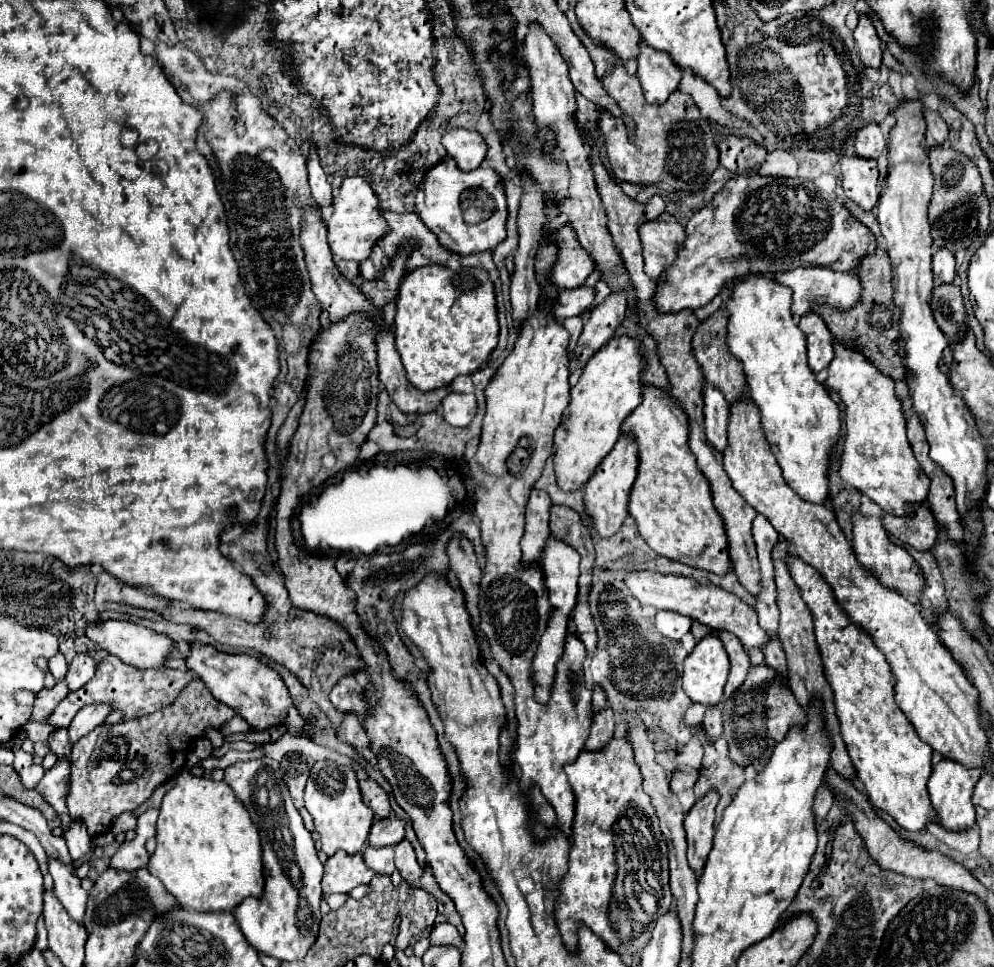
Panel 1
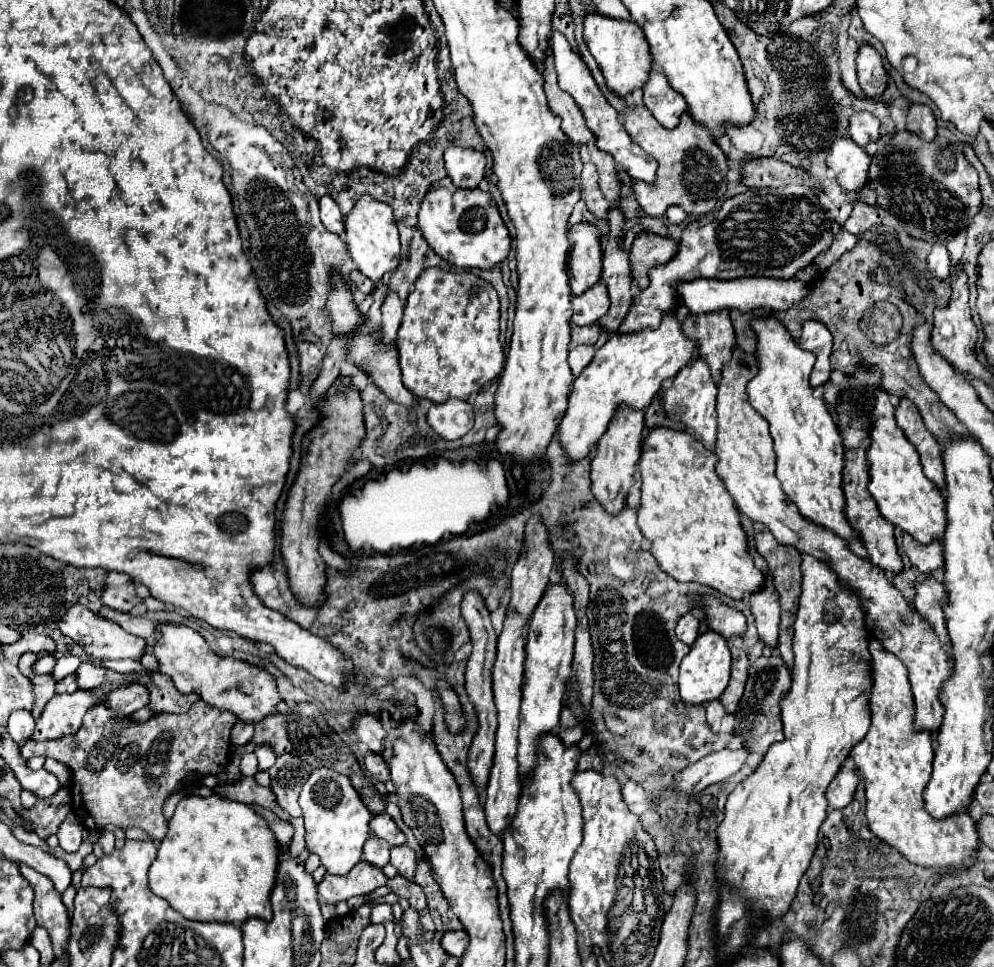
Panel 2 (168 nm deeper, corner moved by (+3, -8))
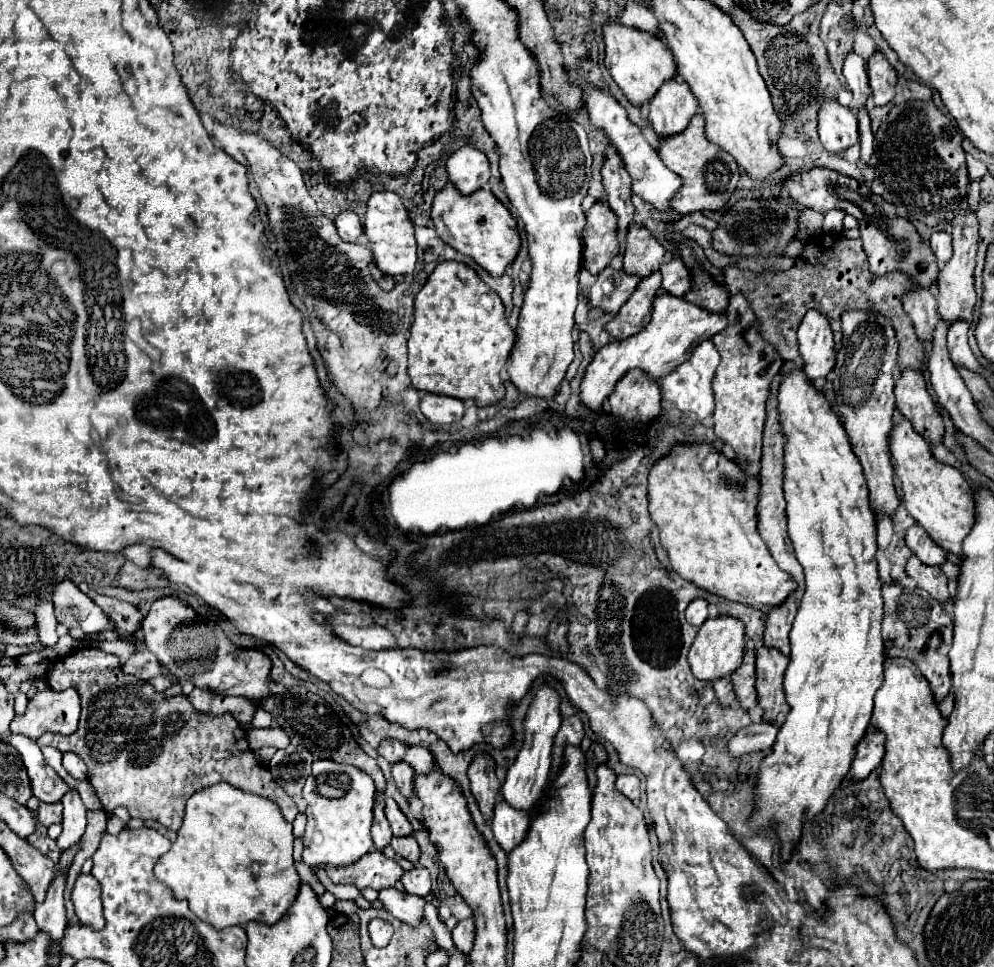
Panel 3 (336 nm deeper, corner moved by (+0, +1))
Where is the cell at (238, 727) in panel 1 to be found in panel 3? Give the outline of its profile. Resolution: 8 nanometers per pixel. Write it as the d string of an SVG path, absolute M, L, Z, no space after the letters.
M256 708L252 728L268 728L268 726L272 726L272 716L270 716L270 714L266 714L266 710Z

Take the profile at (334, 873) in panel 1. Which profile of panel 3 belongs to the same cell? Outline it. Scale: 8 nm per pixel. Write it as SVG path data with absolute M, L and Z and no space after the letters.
M374 850L362 860L354 862L354 866L326 866L326 874L334 884L352 884L358 890L384 890L394 886L394 882L400 880L404 870L394 860L386 858L382 852Z

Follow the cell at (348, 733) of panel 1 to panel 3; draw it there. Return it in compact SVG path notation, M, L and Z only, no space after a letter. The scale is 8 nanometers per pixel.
M402 760L402 762L396 762L392 766L392 778L396 782L396 788L404 794L404 798L414 798L412 794L412 780L414 780L414 770Z

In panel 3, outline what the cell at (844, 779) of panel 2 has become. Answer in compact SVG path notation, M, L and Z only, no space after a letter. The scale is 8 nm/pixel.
M868 730L860 744L856 746L856 756L852 760L850 776L852 778L866 778L874 768L880 766L882 762L882 752L884 750L884 736L878 734L876 730Z

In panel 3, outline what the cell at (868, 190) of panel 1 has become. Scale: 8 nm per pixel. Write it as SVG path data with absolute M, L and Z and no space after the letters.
M824 102L818 112L820 142L830 154L840 154L860 142L858 118L838 102Z

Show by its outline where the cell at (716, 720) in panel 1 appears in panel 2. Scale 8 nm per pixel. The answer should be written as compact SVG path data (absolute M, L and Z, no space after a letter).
M719 699L715 701L709 701L707 703L707 723L713 731L719 731L719 725L721 725L721 719L727 715L725 707L719 703Z

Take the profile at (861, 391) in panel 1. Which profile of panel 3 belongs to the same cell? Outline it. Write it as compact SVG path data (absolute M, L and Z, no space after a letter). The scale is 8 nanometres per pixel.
M900 418L892 426L888 448L892 454L894 474L900 480L906 512L928 532L928 536L938 546L962 556L962 540L974 524L974 500L970 496L970 484L964 480L962 472L938 462L930 452L928 442L906 418Z

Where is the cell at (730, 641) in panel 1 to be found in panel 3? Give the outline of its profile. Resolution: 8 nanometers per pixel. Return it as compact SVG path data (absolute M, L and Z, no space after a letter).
M748 640L746 648L744 648L744 660L742 666L730 676L732 678L732 686L738 698L738 704L742 708L754 708L756 706L756 690L754 690L754 642Z

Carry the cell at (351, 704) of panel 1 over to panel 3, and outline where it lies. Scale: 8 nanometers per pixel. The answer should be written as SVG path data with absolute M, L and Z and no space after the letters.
M384 738L378 746L378 754L384 756L390 764L398 762L404 758L404 744L402 742L394 742L394 738Z

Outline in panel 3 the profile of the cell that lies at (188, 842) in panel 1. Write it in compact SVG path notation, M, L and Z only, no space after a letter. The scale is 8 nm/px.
M226 782L202 788L186 802L184 820L172 848L162 854L154 866L154 876L166 884L178 900L190 902L190 910L204 922L222 930L236 924L260 920L264 924L278 922L294 902L300 878L292 860L292 824L288 824L274 802L246 794Z

